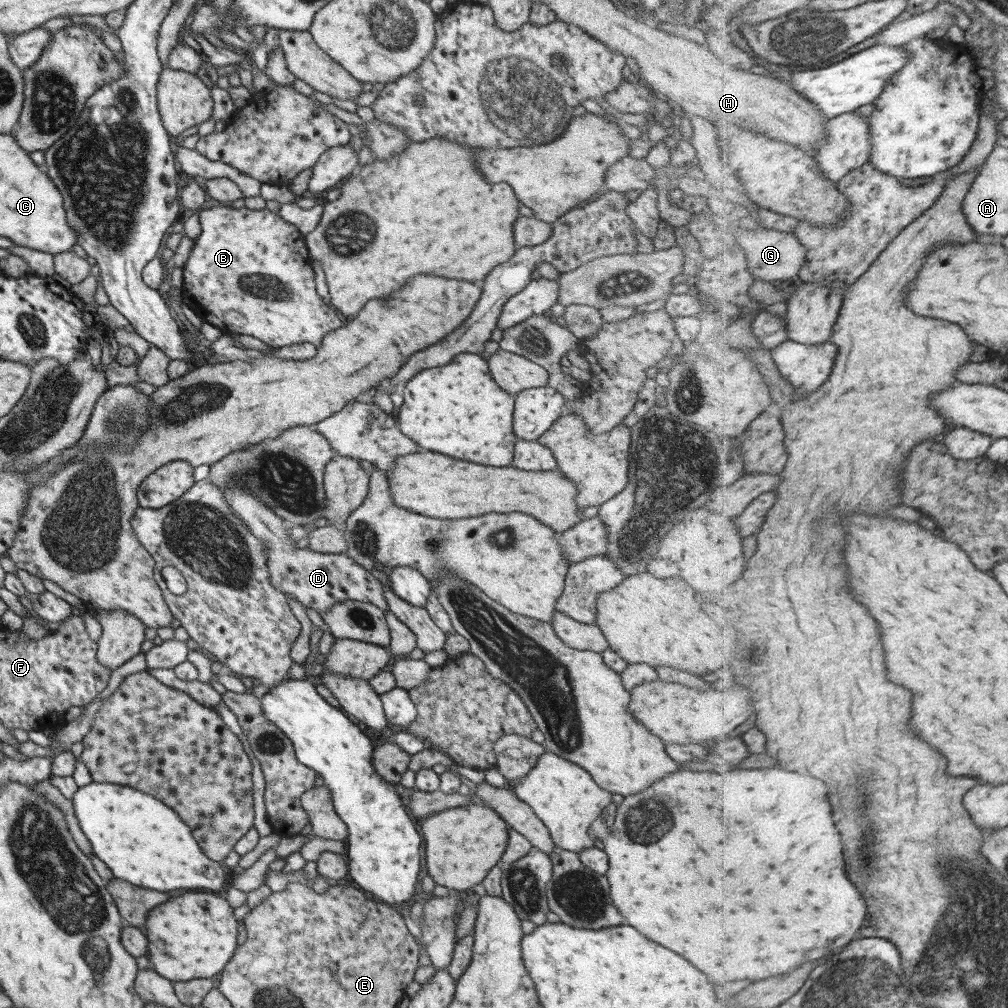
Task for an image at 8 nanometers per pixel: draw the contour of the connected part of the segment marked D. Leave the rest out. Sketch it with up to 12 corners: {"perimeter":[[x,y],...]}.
{"perimeter":[[243,482],[227,507],[263,541],[270,584],[317,613],[345,600],[388,605],[344,553],[296,548]]}

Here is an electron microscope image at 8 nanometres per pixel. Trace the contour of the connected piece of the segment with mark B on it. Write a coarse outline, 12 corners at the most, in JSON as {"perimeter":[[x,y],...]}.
{"perimeter":[[198,211],[184,303],[223,333],[318,347],[342,325],[295,226]]}

